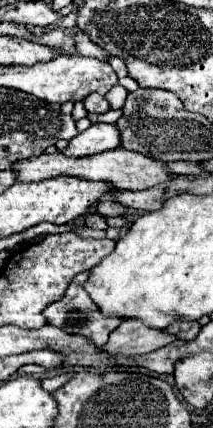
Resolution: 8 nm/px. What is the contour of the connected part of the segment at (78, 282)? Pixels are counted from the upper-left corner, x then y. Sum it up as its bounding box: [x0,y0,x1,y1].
[44,270,124,346]

